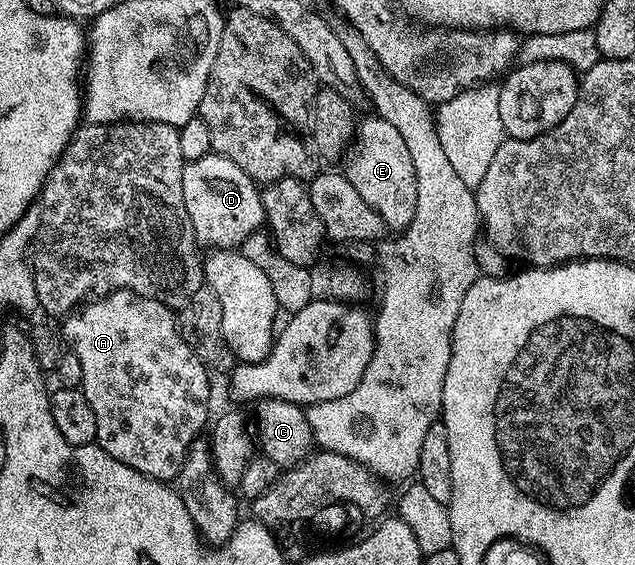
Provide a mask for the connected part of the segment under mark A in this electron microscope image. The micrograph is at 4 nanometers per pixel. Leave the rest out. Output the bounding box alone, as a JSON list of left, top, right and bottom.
[61,290,211,483]

